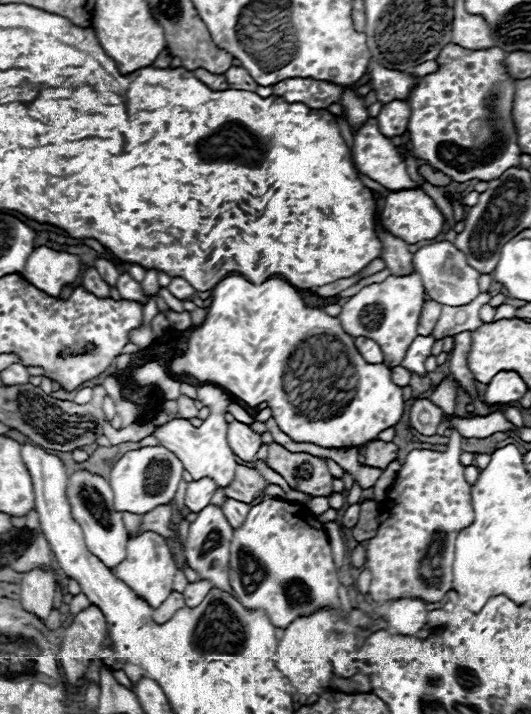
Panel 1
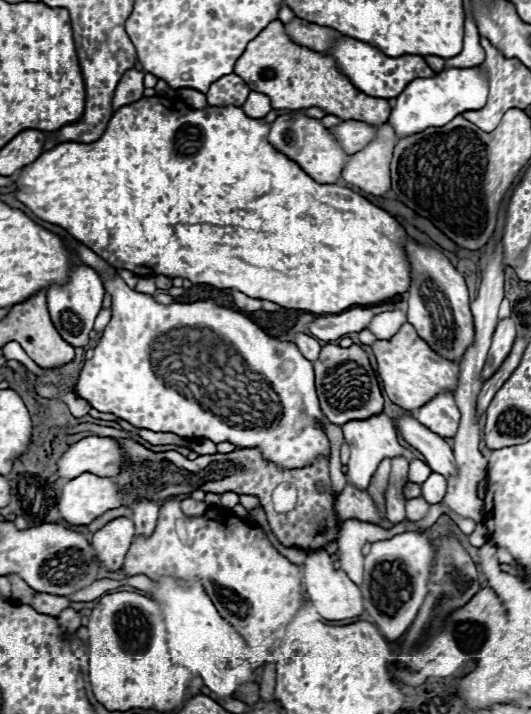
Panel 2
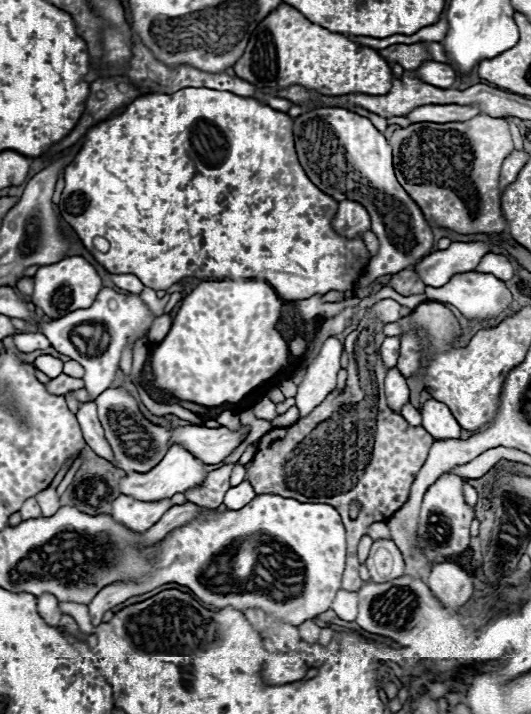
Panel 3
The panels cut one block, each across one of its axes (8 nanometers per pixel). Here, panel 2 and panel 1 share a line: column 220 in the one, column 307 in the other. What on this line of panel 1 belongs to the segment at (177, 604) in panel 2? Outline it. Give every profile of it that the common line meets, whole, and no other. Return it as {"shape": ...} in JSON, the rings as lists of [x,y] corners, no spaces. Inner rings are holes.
{"shape":[[[318,610],[318,612],[310,614],[310,616],[296,618],[286,629],[276,628],[274,630],[274,636],[278,640],[278,648],[276,648],[276,656],[274,656],[276,658],[276,666],[290,680],[290,684],[296,688],[298,694],[306,694],[306,696],[322,694],[330,686],[332,664],[330,664],[328,656],[336,652],[336,634],[332,630],[332,626],[334,626],[334,616],[328,610]]]}

